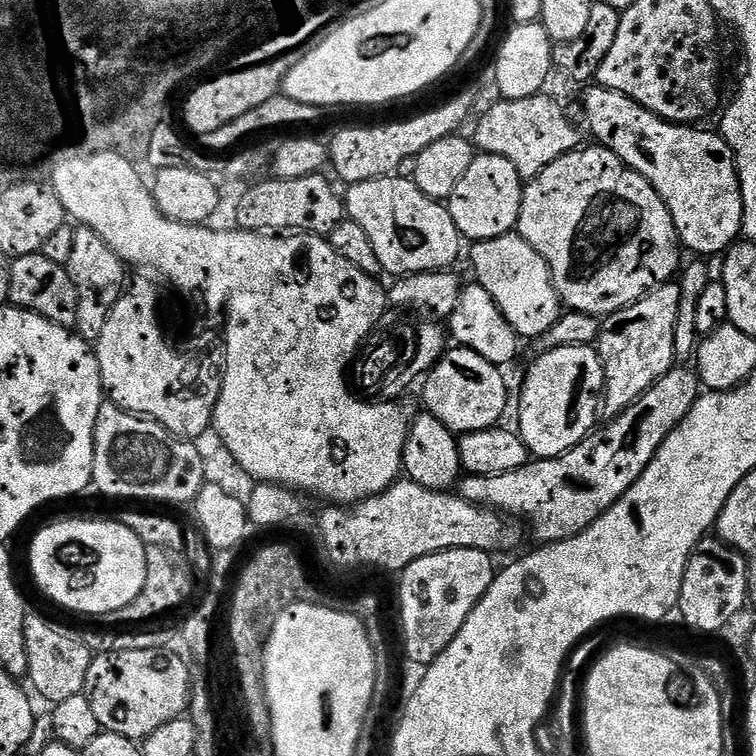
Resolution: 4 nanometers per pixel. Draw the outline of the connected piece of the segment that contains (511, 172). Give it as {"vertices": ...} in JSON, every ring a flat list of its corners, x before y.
{"vertices":[[478,154,446,202,450,218,454,218,454,226,458,226,461,237,475,242,509,235,520,217,524,186,525,181,520,179,518,170,514,170,514,165,506,162,506,158]]}

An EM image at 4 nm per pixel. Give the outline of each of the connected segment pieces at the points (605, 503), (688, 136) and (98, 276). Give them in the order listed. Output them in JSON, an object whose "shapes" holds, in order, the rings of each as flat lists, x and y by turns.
{"shapes":[[[674,366,665,376,658,378,658,382,654,382,654,386,650,386,650,390,646,390,646,394,642,394,625,412,609,419,609,424,604,429,601,427,593,431,588,439,574,446,566,454,557,456,555,460,533,459,510,474,465,479,459,485,459,495,478,498,481,505,495,508,497,512,509,517,519,518,525,525,528,523,540,542,567,540,569,536,576,536,584,528,589,528,600,513,618,502,618,498,622,498,622,494,626,494,626,490,630,490,634,482,638,482,646,466,650,466,658,446,662,446,670,430,674,430,674,426,678,426,678,422,682,422,682,418,690,414,694,402,701,395,702,385,695,371,688,366]],[[592,86,582,97,582,103,588,122,587,131,596,135,597,145,609,148,627,168,633,168,666,202,666,210,670,210,670,218,674,218,676,232,680,235,680,243,700,258,719,257,741,239,744,230,744,203,740,189,740,175,736,169,736,159,719,131,707,132,704,126,691,124,671,124,660,116,655,116,638,102,626,98,626,94,618,94,609,88]],[[80,226,76,228,74,254,70,254,70,262,66,267,80,295,75,331,83,340,94,342,106,327,106,318,110,318,116,299,125,287,126,265,118,258,118,254,114,254,114,250,110,250,110,246,106,246,106,242,102,242,98,234,94,234,94,230]]]}

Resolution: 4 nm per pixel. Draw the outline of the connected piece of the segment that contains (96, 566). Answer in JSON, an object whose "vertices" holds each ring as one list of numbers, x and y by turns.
{"vertices":[[119,519,116,520,60,520,57,524,48,524,32,540,32,545,28,548,28,564,32,567,32,576,36,579,36,584,53,600,56,604,61,604,64,608,69,608,72,612,85,612,88,616,107,617,109,612,122,610,122,606,130,606,134,598,142,591,142,586,146,586,146,545]]}

